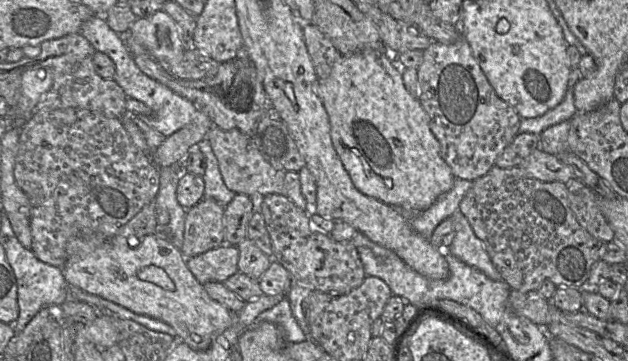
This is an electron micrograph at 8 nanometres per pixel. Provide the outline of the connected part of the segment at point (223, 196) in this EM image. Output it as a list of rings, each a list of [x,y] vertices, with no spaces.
[[[208,138],[202,139],[196,144],[206,158],[206,169],[202,175],[204,180],[204,195],[205,197],[212,198],[224,207],[228,205],[235,197],[236,193],[231,191],[225,185],[217,157],[212,149],[211,143]]]

